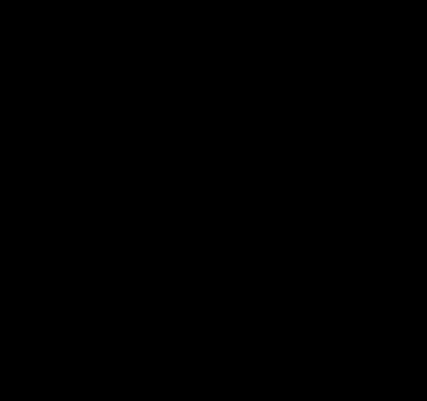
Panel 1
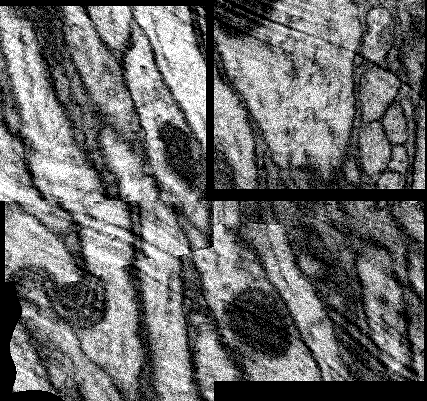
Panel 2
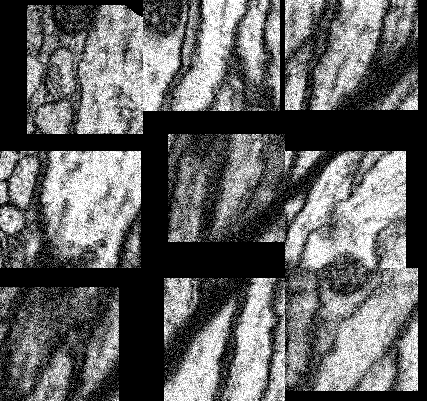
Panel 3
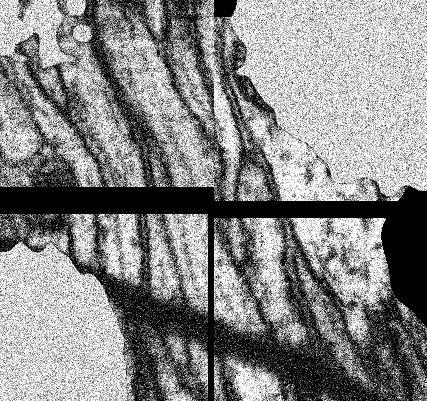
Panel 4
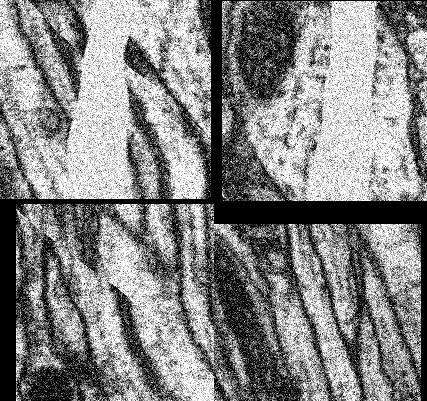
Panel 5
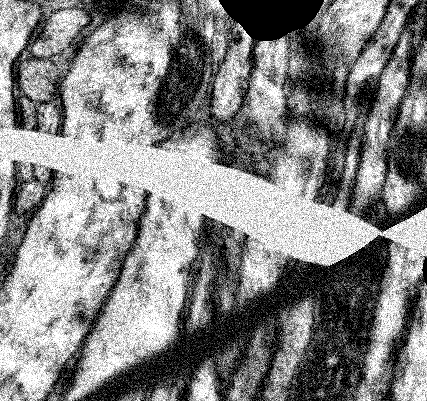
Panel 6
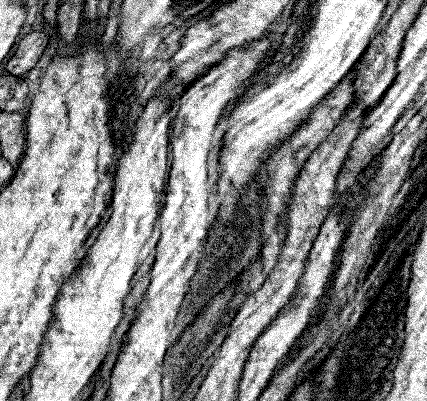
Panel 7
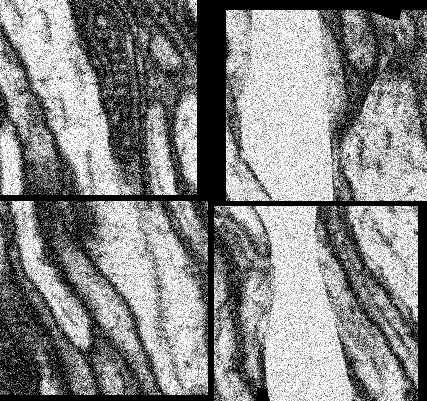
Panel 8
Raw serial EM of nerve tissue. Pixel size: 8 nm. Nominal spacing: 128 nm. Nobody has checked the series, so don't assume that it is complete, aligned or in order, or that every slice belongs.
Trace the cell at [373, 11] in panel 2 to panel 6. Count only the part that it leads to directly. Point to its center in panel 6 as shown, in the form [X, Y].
[64, 23]

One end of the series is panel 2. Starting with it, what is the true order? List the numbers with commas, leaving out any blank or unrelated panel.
2, 3, 4, 5, 6, 7, 8

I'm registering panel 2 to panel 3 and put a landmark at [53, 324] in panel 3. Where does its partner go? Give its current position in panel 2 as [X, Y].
[383, 267]

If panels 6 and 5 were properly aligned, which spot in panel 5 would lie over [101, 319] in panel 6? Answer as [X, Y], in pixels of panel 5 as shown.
[148, 67]

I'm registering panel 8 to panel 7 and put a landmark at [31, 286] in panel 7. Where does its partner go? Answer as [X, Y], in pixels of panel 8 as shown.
[411, 259]

